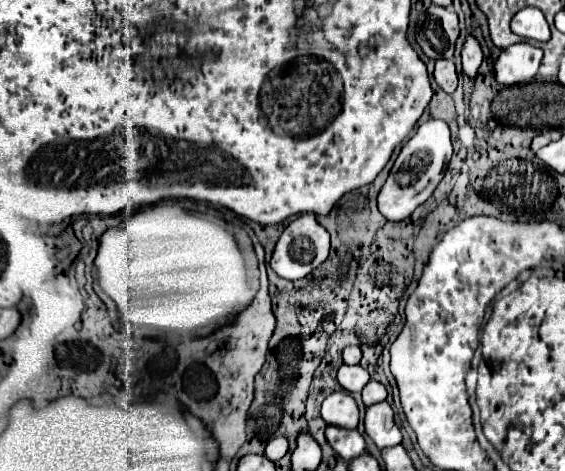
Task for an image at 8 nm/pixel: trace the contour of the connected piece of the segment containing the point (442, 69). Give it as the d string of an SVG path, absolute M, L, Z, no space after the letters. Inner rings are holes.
M437 60L435 62L435 82L447 92L453 94L457 88L457 72L455 72L455 64L453 60Z

